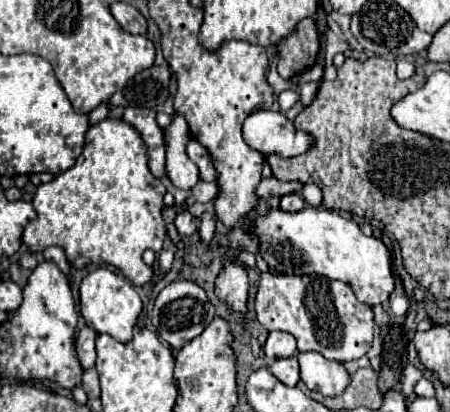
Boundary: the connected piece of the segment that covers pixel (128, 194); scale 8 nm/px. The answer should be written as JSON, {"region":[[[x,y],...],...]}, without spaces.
{"region":[[[107,117],[107,119],[103,119],[103,121],[99,121],[99,123],[95,123],[95,125],[89,127],[89,131],[87,131],[87,135],[85,135],[85,147],[83,147],[81,157],[77,159],[77,163],[75,163],[71,169],[67,169],[65,173],[53,177],[49,183],[37,187],[35,197],[33,197],[33,201],[31,201],[33,207],[35,207],[35,211],[37,211],[37,217],[25,227],[25,231],[23,231],[23,241],[25,241],[33,251],[43,251],[43,249],[49,247],[49,245],[59,245],[59,247],[65,249],[65,255],[67,255],[67,259],[69,259],[71,265],[75,265],[75,261],[77,261],[79,257],[87,257],[91,263],[107,263],[107,265],[117,267],[117,269],[119,269],[127,279],[131,279],[135,285],[145,285],[145,283],[153,277],[153,269],[143,263],[141,255],[143,255],[145,249],[161,251],[163,241],[165,241],[165,237],[167,237],[167,227],[165,227],[165,219],[163,219],[163,209],[165,209],[165,205],[163,205],[163,195],[165,195],[165,187],[163,187],[163,183],[161,183],[159,179],[155,179],[155,177],[151,175],[151,171],[149,171],[147,145],[143,143],[139,131],[135,131],[135,127],[131,127],[131,125],[129,125],[127,121],[123,121],[123,119],[109,119],[109,117]]]}

